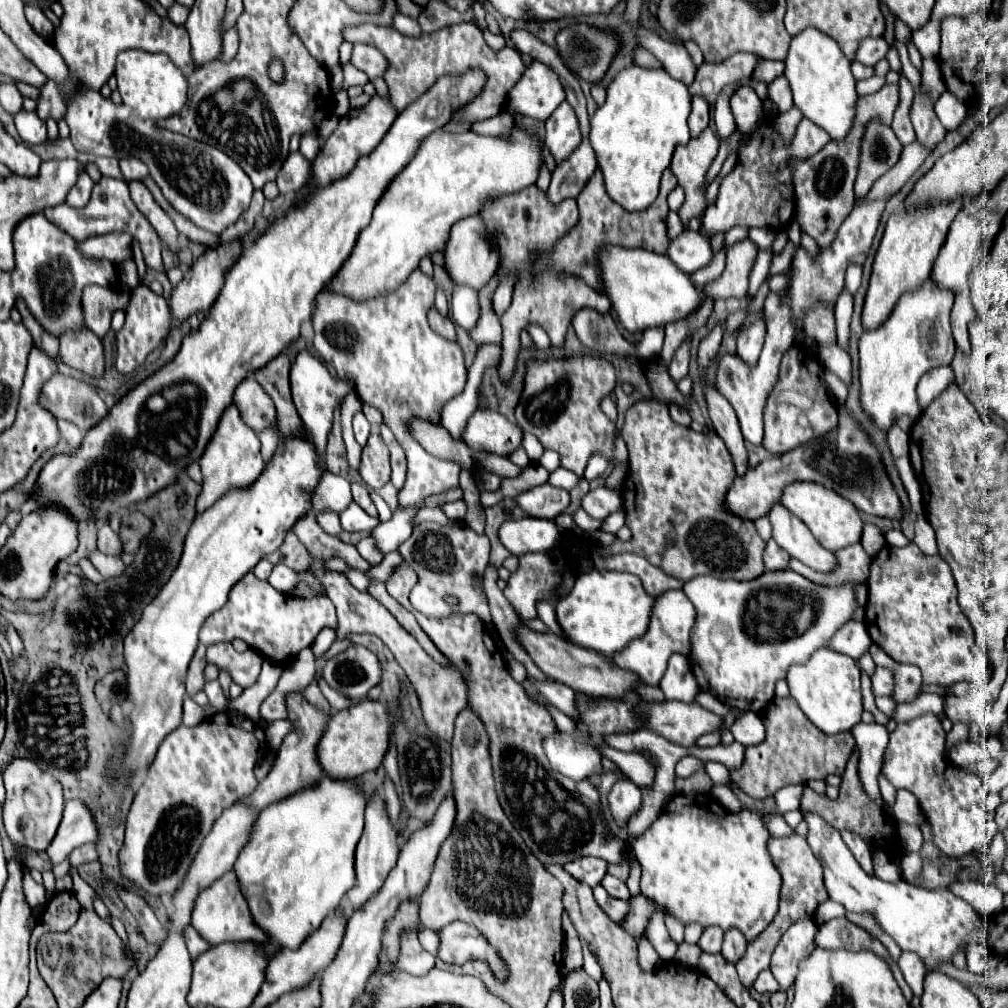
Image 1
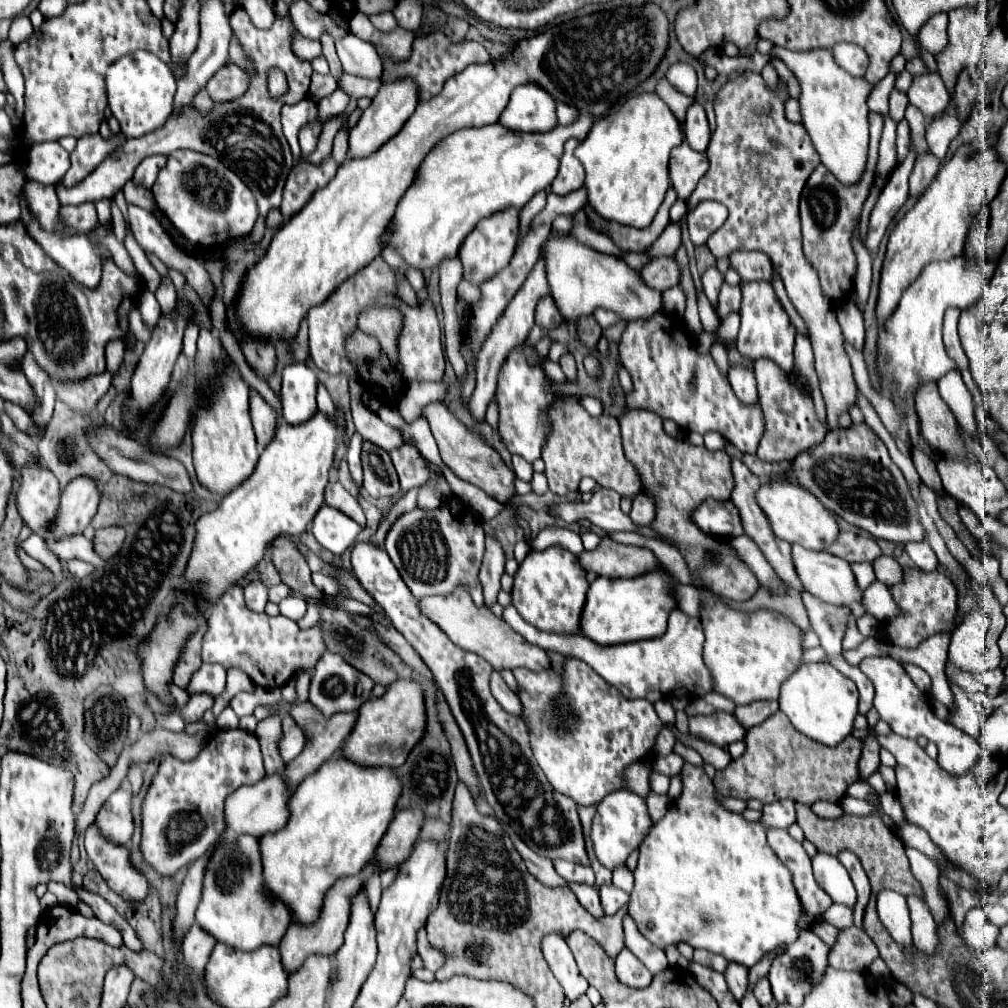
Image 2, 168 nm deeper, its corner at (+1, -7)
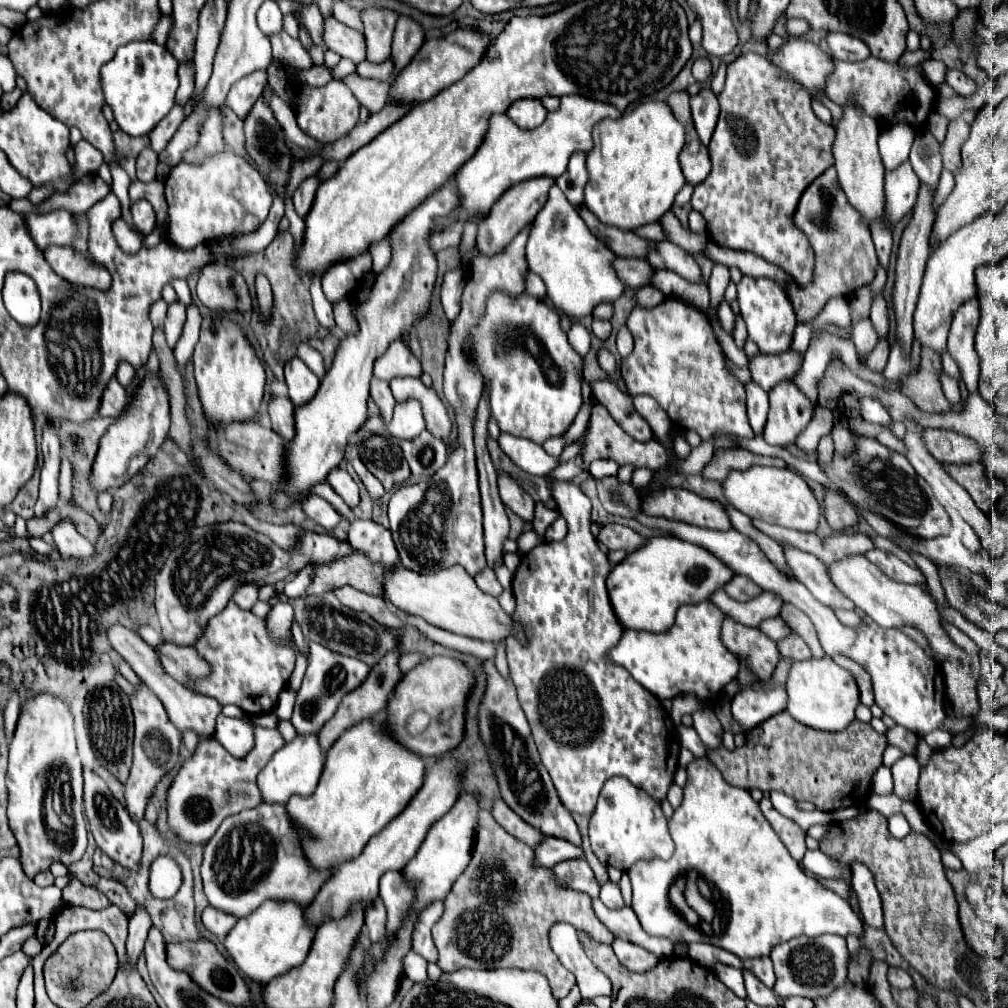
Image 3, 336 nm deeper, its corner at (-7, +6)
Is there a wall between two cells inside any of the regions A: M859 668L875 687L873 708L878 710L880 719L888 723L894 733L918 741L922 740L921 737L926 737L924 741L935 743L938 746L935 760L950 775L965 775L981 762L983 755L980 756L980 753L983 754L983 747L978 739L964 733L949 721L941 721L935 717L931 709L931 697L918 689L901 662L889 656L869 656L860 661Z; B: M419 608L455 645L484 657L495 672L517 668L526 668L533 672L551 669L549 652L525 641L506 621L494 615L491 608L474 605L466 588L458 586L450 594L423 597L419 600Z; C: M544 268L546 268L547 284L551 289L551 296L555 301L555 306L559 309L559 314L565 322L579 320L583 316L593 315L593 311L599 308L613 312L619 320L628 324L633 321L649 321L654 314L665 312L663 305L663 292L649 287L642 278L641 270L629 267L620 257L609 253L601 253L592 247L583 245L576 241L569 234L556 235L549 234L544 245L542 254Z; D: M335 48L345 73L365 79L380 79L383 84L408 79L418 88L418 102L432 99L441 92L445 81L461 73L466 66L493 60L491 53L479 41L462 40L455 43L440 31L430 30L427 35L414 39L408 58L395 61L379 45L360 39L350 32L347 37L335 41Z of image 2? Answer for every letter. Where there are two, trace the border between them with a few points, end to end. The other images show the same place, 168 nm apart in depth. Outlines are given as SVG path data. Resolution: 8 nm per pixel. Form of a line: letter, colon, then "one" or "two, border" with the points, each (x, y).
A: one
B: one
C: one
D: two, border (373, 43), (372, 46), (378, 53), (382, 64), (380, 78)

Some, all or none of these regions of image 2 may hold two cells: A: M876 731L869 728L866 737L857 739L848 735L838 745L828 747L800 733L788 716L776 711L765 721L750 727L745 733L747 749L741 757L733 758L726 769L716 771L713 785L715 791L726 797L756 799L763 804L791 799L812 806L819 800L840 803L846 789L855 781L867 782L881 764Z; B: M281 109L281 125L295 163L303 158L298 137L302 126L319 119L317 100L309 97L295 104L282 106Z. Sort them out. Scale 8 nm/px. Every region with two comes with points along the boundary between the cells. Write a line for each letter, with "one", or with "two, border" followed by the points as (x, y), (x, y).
A: two, border (861, 739), (860, 755), (857, 761), (859, 779)
B: one

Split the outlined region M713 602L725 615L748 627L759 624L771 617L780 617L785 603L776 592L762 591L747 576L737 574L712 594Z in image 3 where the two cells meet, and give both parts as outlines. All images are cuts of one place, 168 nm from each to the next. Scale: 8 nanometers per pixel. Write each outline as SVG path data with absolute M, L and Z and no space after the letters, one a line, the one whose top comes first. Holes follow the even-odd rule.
M742 574L733 576L732 579L724 585L723 589L726 591L729 598L740 603L752 600L762 593L762 588Z
M723 588L716 590L709 602L713 602L734 621L748 627L759 627L759 624L768 618L780 617L782 606L785 603L780 595L769 591L762 591L754 599L740 603L729 598Z

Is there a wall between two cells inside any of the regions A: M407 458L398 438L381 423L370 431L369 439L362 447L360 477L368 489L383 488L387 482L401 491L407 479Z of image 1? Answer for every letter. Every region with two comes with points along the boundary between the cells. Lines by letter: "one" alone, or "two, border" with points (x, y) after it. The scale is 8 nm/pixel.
A: two, border (379, 428), (379, 437), (389, 453), (390, 481)

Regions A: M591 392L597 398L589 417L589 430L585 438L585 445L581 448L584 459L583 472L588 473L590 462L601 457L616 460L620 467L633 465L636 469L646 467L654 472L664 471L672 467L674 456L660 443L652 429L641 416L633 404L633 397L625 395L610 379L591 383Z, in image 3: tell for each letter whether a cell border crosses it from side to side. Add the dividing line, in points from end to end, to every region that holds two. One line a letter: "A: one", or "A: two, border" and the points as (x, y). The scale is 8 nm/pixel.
A: two, border (598, 403), (601, 403), (608, 410), (611, 417), (635, 439), (646, 440), (654, 437)

